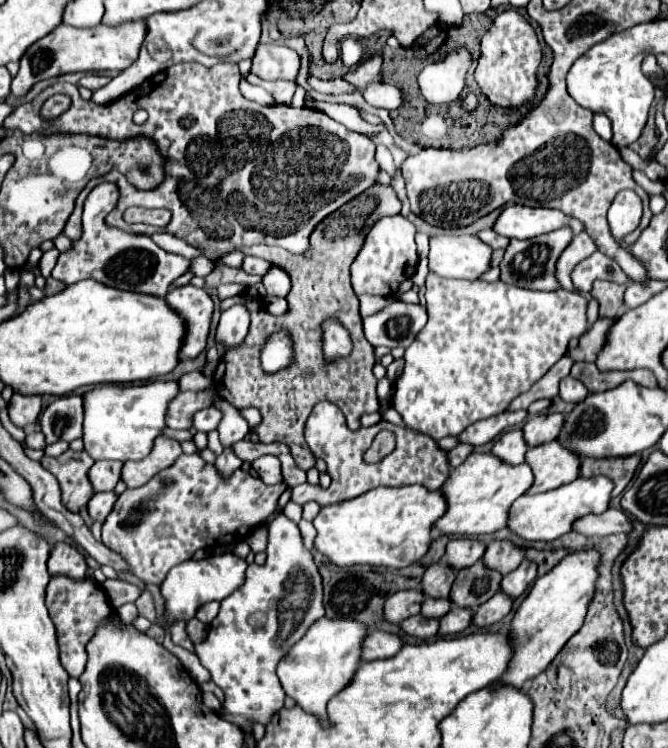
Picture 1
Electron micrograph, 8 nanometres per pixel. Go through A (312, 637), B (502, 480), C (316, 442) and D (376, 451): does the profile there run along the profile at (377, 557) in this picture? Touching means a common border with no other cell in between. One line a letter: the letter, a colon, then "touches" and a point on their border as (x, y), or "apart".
A: apart
B: touches (446, 508)
C: touches (383, 486)
D: apart

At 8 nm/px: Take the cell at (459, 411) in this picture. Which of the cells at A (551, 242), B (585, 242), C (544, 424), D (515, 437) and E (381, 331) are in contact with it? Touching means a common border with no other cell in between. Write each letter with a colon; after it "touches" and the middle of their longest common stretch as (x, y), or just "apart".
A: touches (527, 288)
B: touches (567, 289)
C: apart
D: apart
E: touches (421, 329)

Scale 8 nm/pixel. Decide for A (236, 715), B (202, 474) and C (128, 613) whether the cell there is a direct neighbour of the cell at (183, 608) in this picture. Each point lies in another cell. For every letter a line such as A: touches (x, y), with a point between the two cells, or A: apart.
A: touches (240, 586)
B: touches (172, 568)
C: apart

